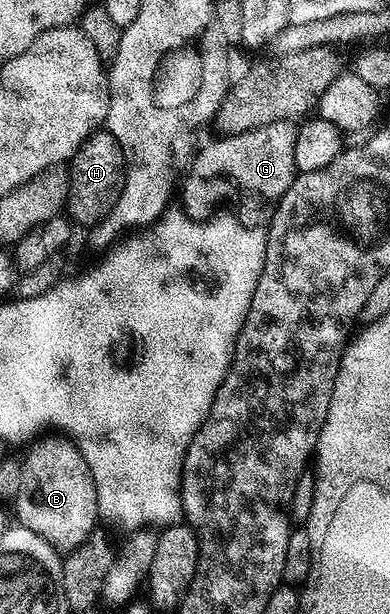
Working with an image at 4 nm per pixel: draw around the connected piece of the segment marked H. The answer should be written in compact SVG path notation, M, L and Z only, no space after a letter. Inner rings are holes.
M106 131L92 133L69 162L66 216L76 226L96 225L110 213L111 208L117 203L124 176L125 162L117 139L113 139L113 135Z

